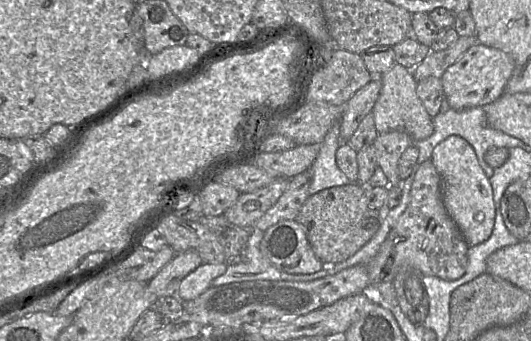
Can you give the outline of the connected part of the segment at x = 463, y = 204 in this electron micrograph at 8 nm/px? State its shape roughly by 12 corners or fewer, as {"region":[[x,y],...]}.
{"region":[[472,146],[433,149],[448,215],[469,246],[492,234],[493,190]]}

